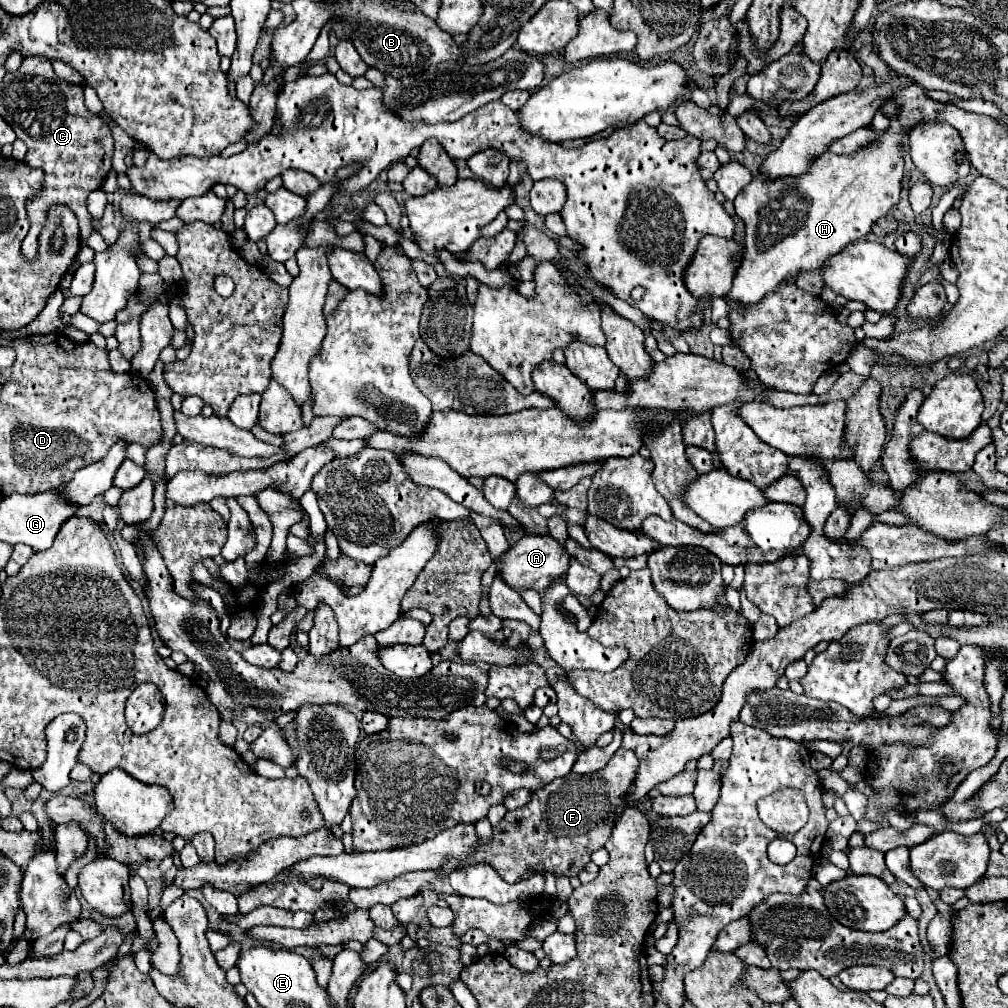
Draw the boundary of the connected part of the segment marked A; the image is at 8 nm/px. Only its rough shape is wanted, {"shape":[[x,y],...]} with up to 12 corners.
{"shape":[[525,535],[499,573],[515,591],[543,593],[571,555],[551,535]]}

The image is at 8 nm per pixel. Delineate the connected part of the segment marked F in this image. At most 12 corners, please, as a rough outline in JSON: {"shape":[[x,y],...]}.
{"shape":[[621,747],[509,811],[461,865],[577,877],[631,787]]}

